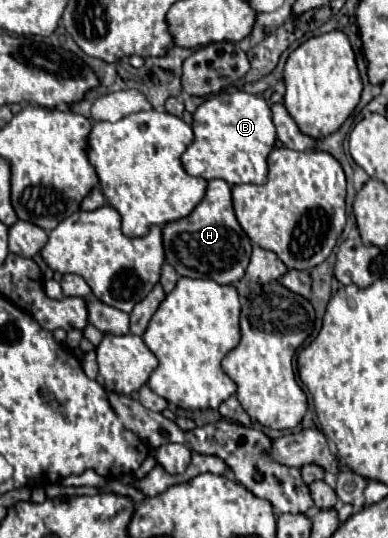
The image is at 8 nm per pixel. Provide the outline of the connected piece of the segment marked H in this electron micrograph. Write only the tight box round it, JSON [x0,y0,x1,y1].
[162,179,252,285]

